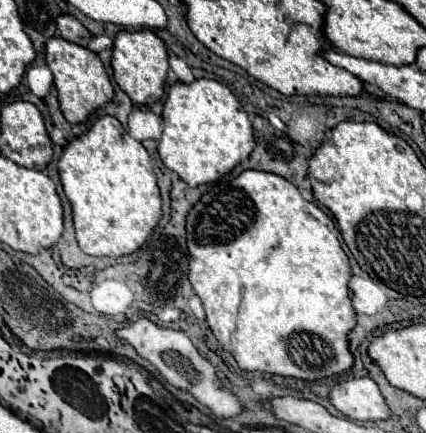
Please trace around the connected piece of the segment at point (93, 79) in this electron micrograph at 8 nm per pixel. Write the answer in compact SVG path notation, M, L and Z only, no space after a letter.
M52 37L46 41L46 65L50 67L54 75L54 87L58 91L58 103L60 109L70 123L82 123L88 119L88 115L100 107L104 107L112 95L112 83L110 77L98 59L98 55L82 45L74 45L62 37Z

